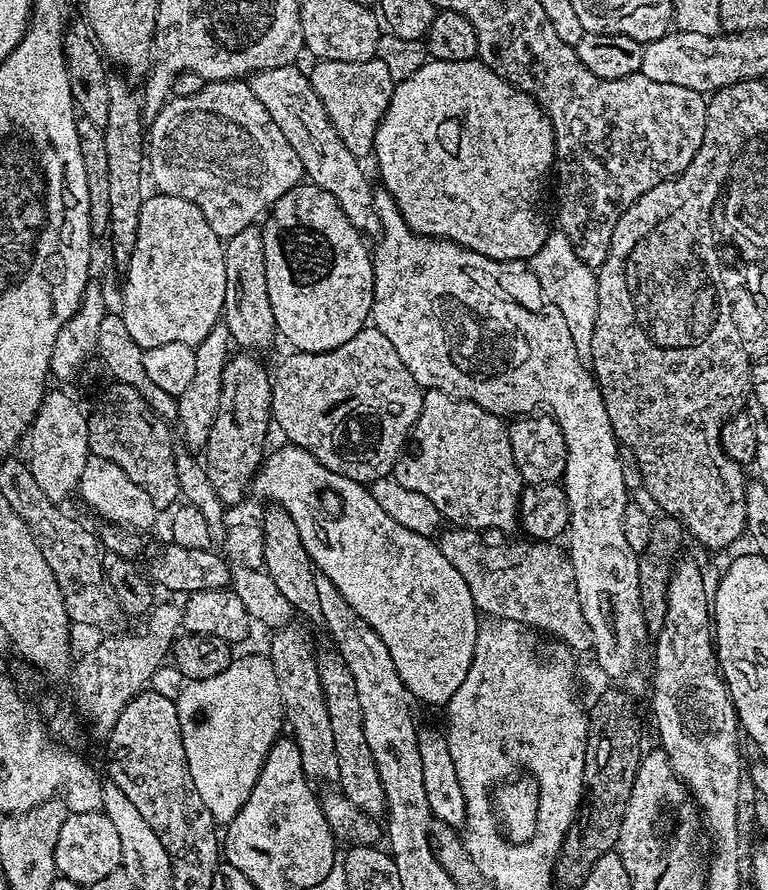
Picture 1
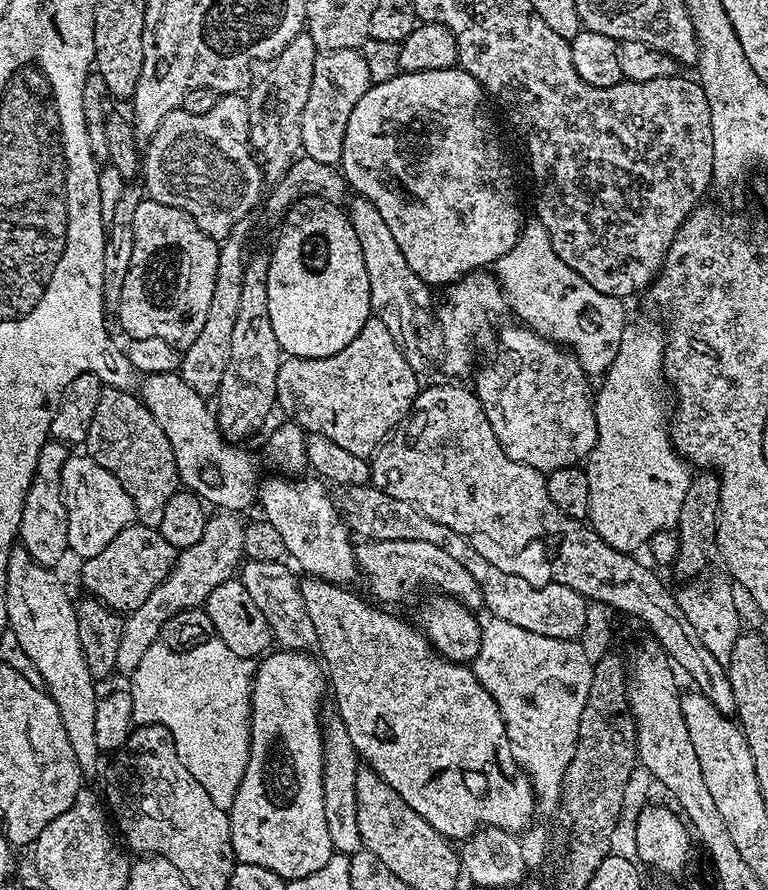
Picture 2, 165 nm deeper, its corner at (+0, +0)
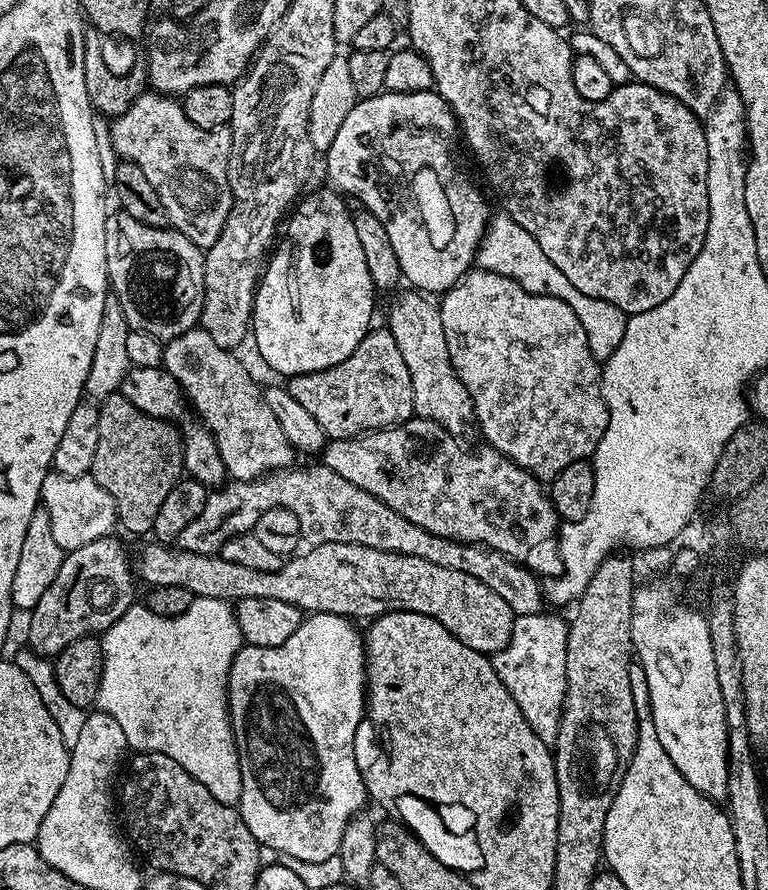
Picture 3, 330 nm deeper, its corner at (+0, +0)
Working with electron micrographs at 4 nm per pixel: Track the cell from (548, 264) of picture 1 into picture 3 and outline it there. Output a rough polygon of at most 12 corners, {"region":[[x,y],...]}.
{"region":[[503,210],[474,264],[530,294],[564,292],[558,266]]}

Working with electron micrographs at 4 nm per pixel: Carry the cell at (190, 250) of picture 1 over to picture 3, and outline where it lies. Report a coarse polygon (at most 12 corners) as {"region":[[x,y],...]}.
{"region":[[116,210],[111,295],[131,331],[167,342],[199,325],[204,252]]}

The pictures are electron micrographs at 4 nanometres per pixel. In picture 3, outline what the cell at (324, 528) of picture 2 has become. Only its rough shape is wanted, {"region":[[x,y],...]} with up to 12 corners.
{"region":[[202,327],[164,344],[163,371],[232,480],[298,453],[235,351]]}

